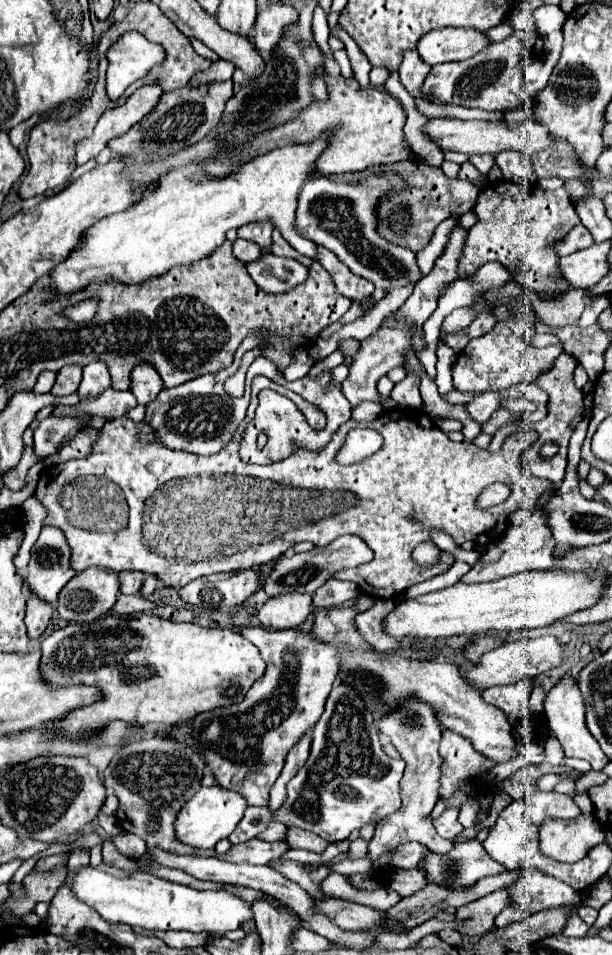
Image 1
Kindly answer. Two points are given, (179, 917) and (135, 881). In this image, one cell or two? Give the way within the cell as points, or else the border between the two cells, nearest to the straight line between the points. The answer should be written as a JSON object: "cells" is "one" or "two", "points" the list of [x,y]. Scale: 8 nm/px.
{"cells":"one","points":[[155,898]]}

